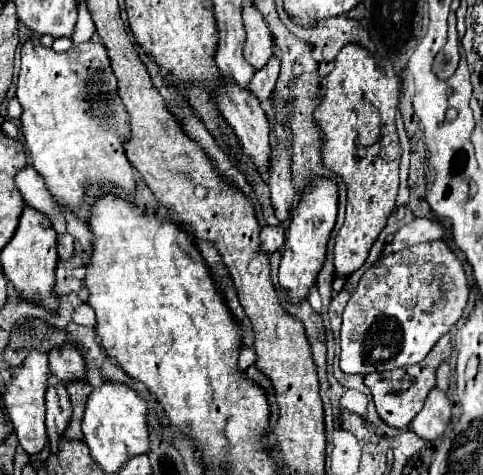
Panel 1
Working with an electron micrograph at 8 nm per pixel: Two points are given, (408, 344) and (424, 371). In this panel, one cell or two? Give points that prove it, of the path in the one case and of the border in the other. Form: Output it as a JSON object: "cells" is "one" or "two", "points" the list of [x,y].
{"cells":"two","points":[[364,377],[367,374],[375,372],[385,373],[389,370],[422,362],[432,350],[432,347],[439,341],[439,338],[451,333]]}

